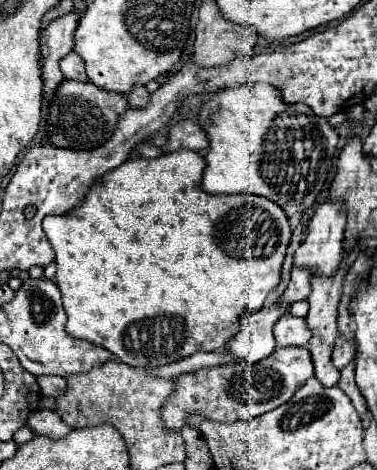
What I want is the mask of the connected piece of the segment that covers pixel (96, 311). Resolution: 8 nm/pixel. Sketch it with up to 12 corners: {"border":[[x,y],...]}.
{"border":[[128,159],[44,219],[66,333],[130,367],[222,349],[290,221]]}

